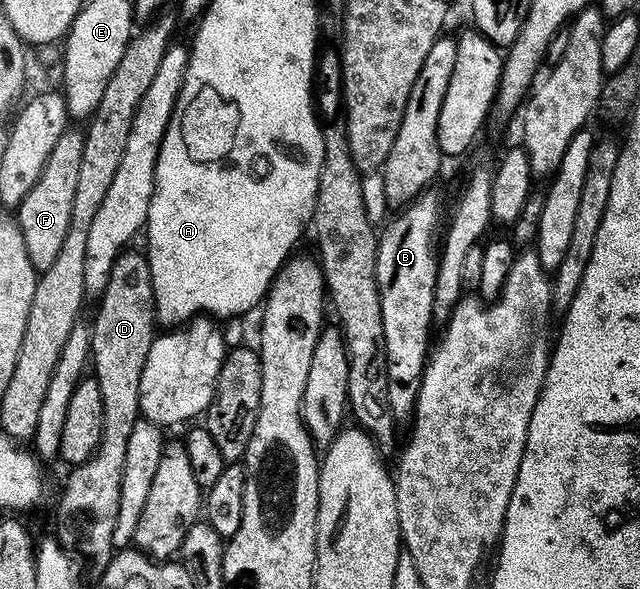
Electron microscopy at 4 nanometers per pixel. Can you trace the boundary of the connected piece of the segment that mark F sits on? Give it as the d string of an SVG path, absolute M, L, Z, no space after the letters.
M68 127L57 139L57 147L53 147L53 152L49 155L41 173L41 179L37 179L37 183L33 185L33 191L29 191L29 195L25 195L25 199L17 206L19 230L25 239L25 251L29 254L29 263L33 263L36 274L49 271L49 266L57 260L57 254L65 244L65 235L69 235L69 219L73 219L73 199L77 192L82 150L83 133L75 130L75 127Z

